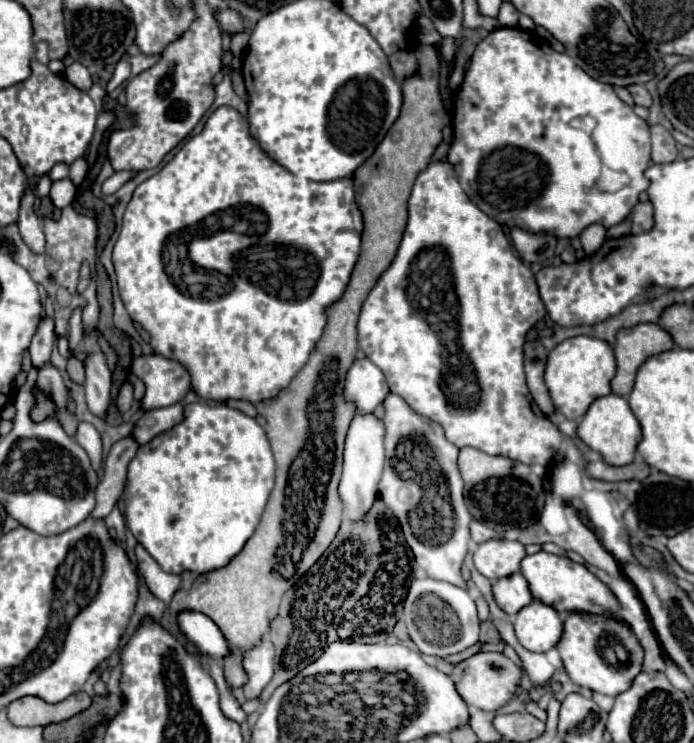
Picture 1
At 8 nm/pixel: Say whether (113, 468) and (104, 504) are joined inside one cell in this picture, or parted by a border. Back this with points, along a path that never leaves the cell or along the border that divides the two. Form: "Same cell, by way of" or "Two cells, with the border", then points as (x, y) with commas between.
Same cell, by way of (114, 487)

